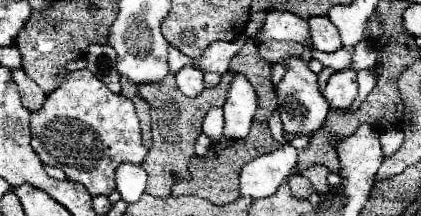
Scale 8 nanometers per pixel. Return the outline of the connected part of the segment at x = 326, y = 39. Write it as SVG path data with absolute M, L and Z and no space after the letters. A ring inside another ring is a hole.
M315 16L309 20L313 44L321 52L335 52L341 48L341 36L337 26L327 16Z

